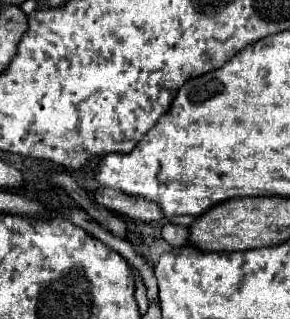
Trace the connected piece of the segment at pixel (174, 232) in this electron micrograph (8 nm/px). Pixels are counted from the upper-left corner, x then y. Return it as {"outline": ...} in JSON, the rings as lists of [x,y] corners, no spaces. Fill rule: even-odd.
{"outline":[[[166,223],[166,225],[162,227],[162,237],[176,249],[176,247],[182,247],[184,243],[188,243],[190,231],[188,231],[188,227],[174,225],[174,223]]]}

